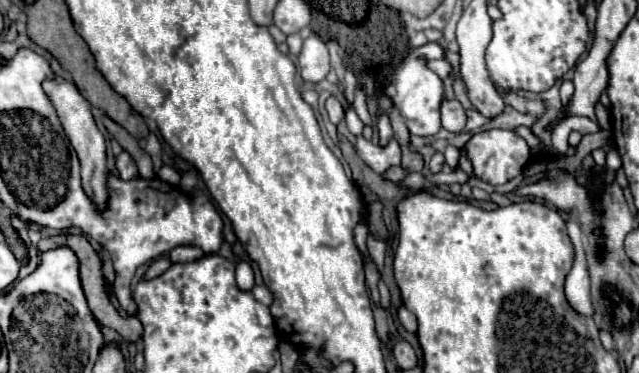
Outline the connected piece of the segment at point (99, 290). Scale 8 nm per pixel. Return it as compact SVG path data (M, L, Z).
M83 235L45 237L45 239L41 239L41 241L37 243L37 249L43 253L43 251L51 251L53 247L65 247L65 245L67 245L67 247L77 255L77 259L79 259L79 277L81 277L83 293L85 293L85 297L87 297L87 305L89 305L91 313L95 315L97 323L115 329L115 331L121 335L121 339L123 339L125 343L137 343L137 341L141 339L141 335L143 335L143 327L141 327L141 323L127 323L127 321L117 313L117 309L113 307L113 303L111 303L111 299L109 299L109 293L107 293L107 289L105 289L105 279L103 279L103 273L101 273L101 261L99 261L97 253L95 253L95 249L89 245L89 241L87 241Z

